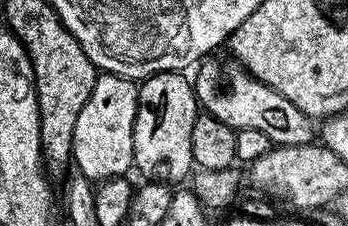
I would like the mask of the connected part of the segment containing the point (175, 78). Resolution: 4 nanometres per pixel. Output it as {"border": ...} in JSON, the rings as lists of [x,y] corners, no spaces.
{"border":[[[162,71],[151,75],[138,84],[139,104],[135,114],[133,129],[134,170],[144,175],[143,179],[168,185],[179,185],[183,178],[193,171],[193,121],[201,114],[199,100],[195,97],[192,80],[186,74],[177,71]]]}

